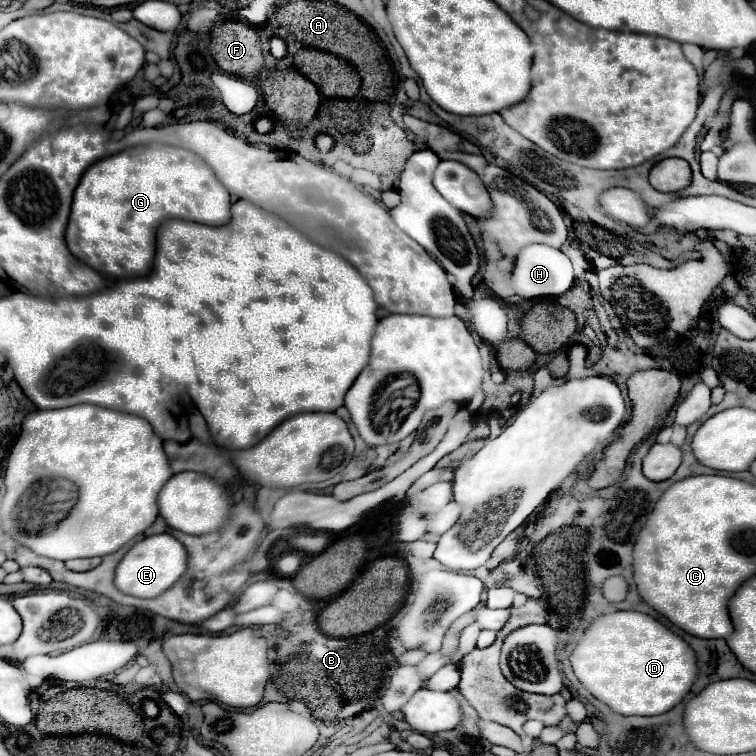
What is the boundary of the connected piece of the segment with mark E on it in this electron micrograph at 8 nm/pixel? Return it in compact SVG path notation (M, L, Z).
M160 533L160 535L152 535L152 537L142 539L124 555L120 565L116 567L114 583L126 595L152 599L152 597L162 595L176 581L180 581L182 575L186 573L186 569L188 569L186 547L176 537L172 537L170 533Z

